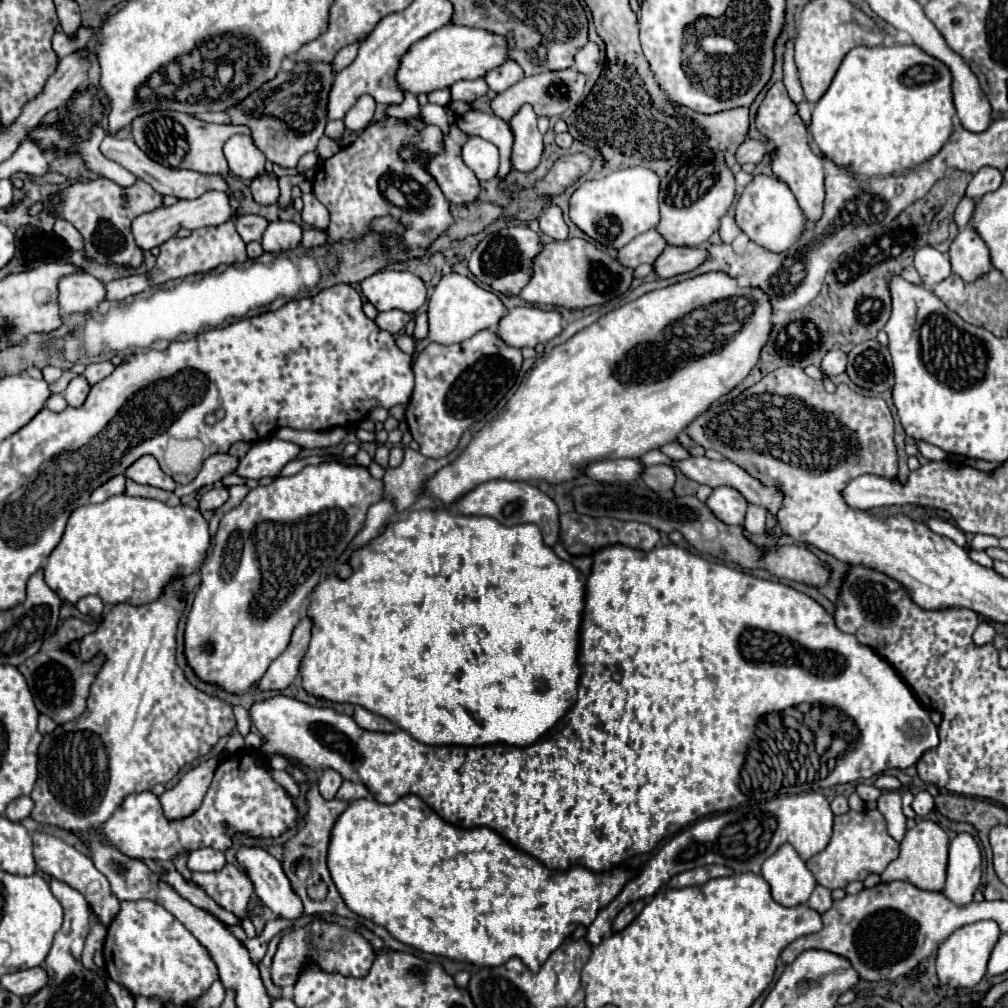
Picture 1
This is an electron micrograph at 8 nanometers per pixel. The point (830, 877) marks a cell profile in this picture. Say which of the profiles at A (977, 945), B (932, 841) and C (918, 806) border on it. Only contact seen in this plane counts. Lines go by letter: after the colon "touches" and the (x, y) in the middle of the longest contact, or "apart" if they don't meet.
A: apart
B: touches (893, 860)
C: apart

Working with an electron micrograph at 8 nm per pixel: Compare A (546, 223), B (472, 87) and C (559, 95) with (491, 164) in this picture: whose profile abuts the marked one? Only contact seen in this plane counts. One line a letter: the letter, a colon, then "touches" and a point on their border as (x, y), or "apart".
A: apart
B: apart
C: apart

